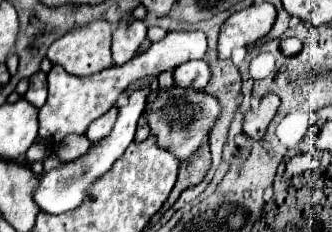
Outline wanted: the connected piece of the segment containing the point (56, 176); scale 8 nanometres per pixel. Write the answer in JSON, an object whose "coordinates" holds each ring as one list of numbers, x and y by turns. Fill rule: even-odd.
{"coordinates":[[141,88,141,90,135,90,127,104,119,108,119,116,117,116,117,122,113,126,113,130,99,142,95,142,87,154,71,160,71,162,65,162,61,164,59,168,53,168,49,172,45,172,41,178,39,178,39,184,37,188,33,190,33,200,35,204,47,212,47,214,63,214,67,210,75,210,83,204,83,200,89,196,89,188,103,176,107,174,107,170,111,170,111,166,115,164,115,160,119,160,123,156,123,150,127,150,127,146,133,142,133,136,135,136,135,126,137,126,137,120,141,118,143,114,143,106,145,106,145,96,147,96,147,90,149,88]]}

